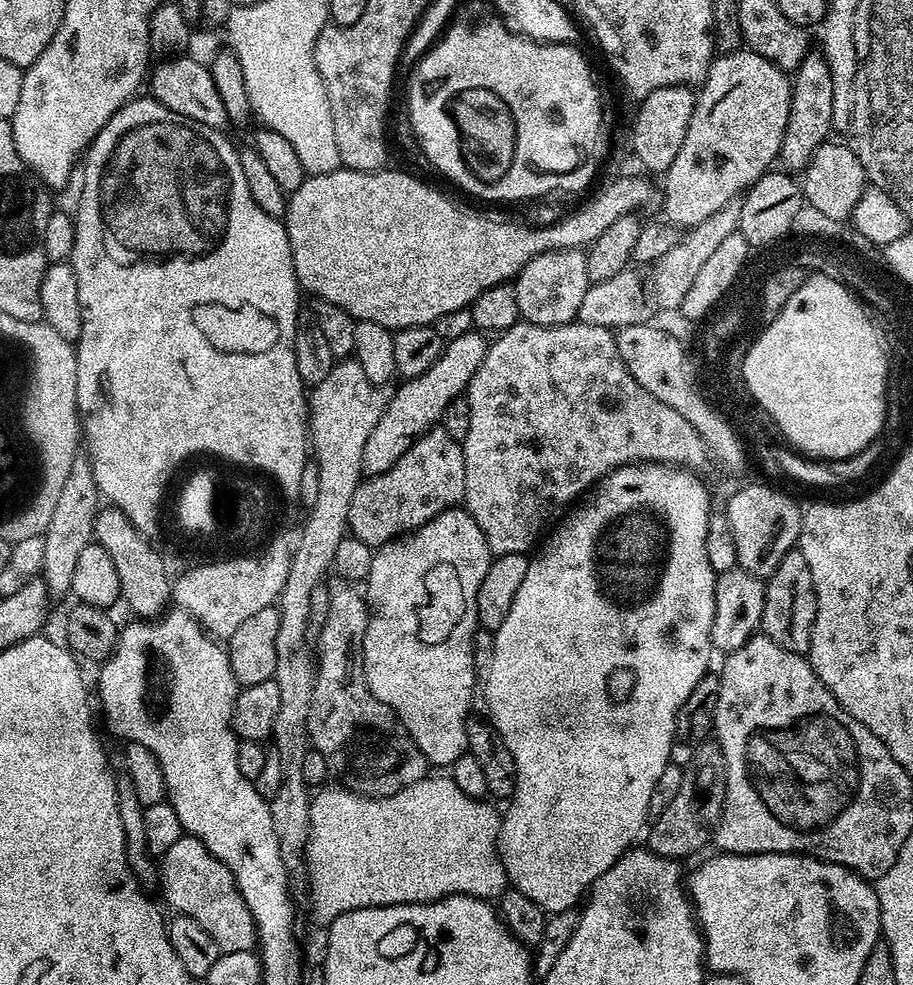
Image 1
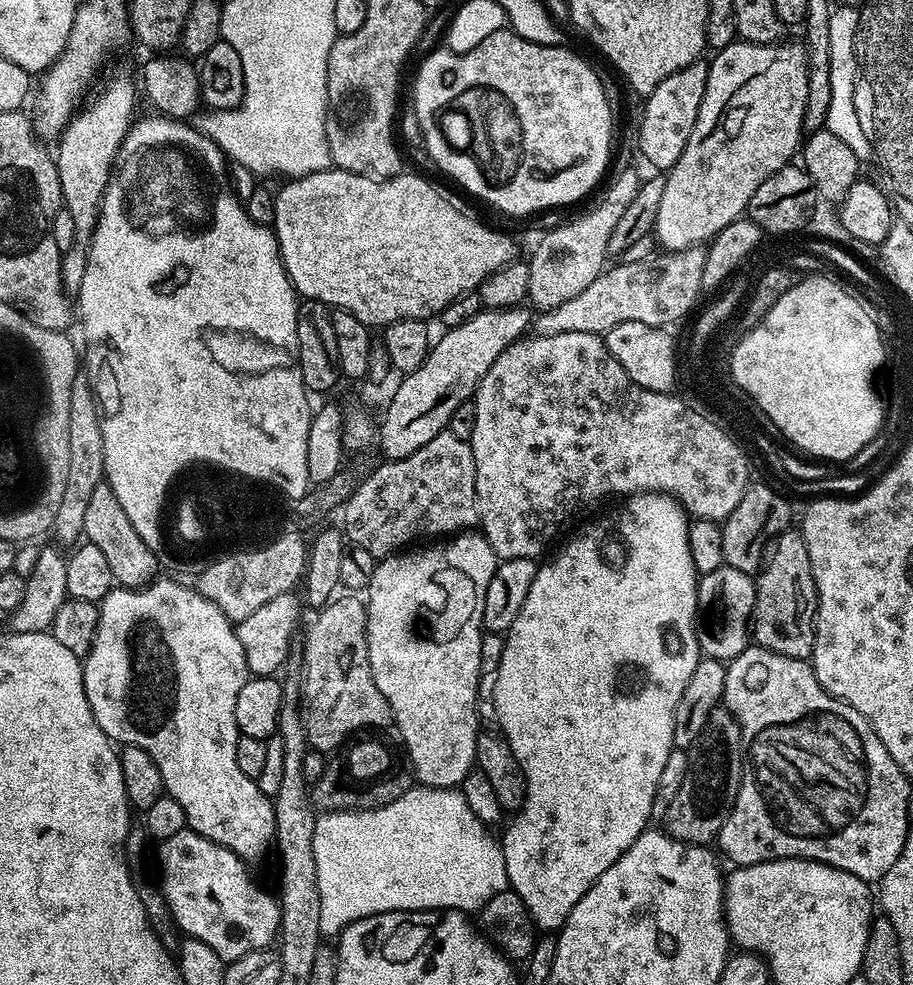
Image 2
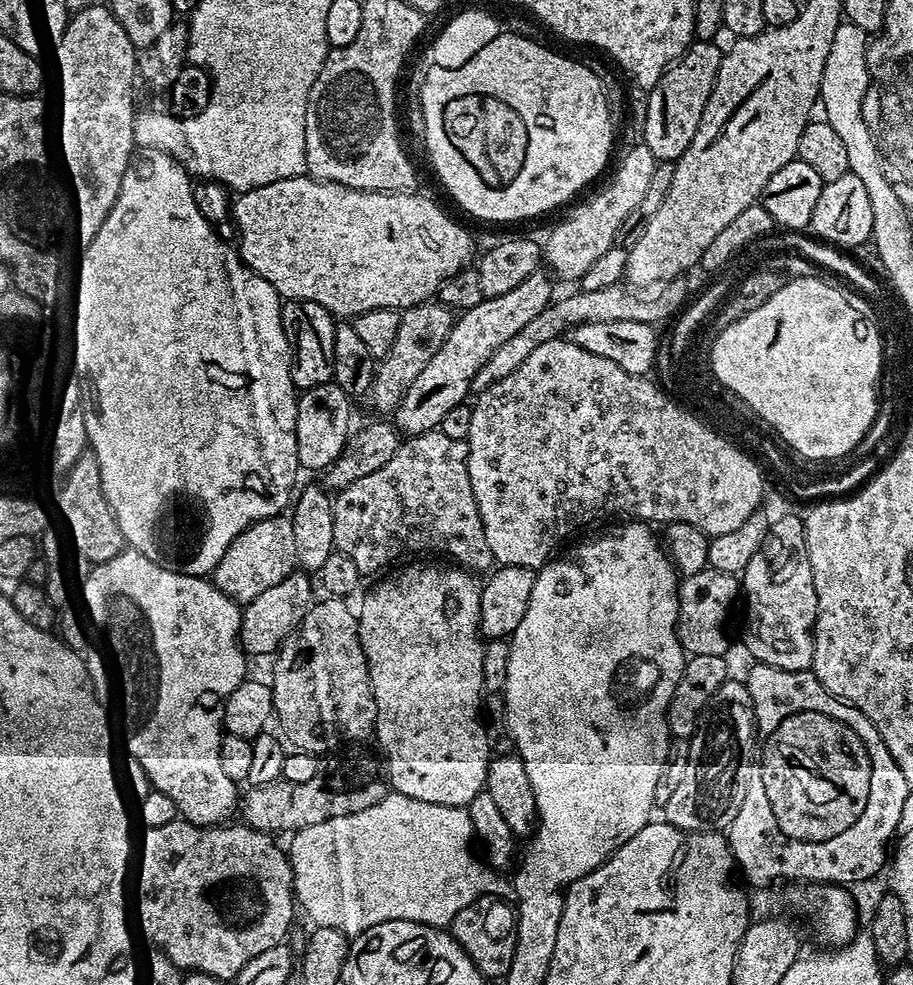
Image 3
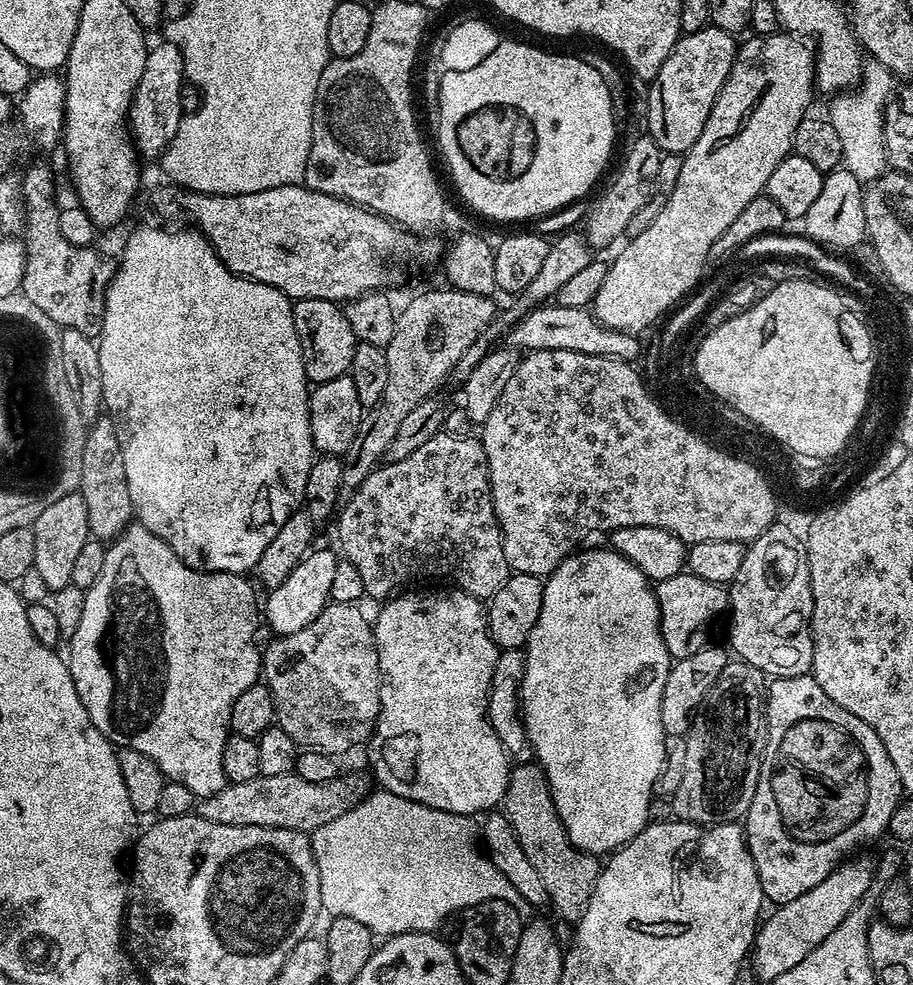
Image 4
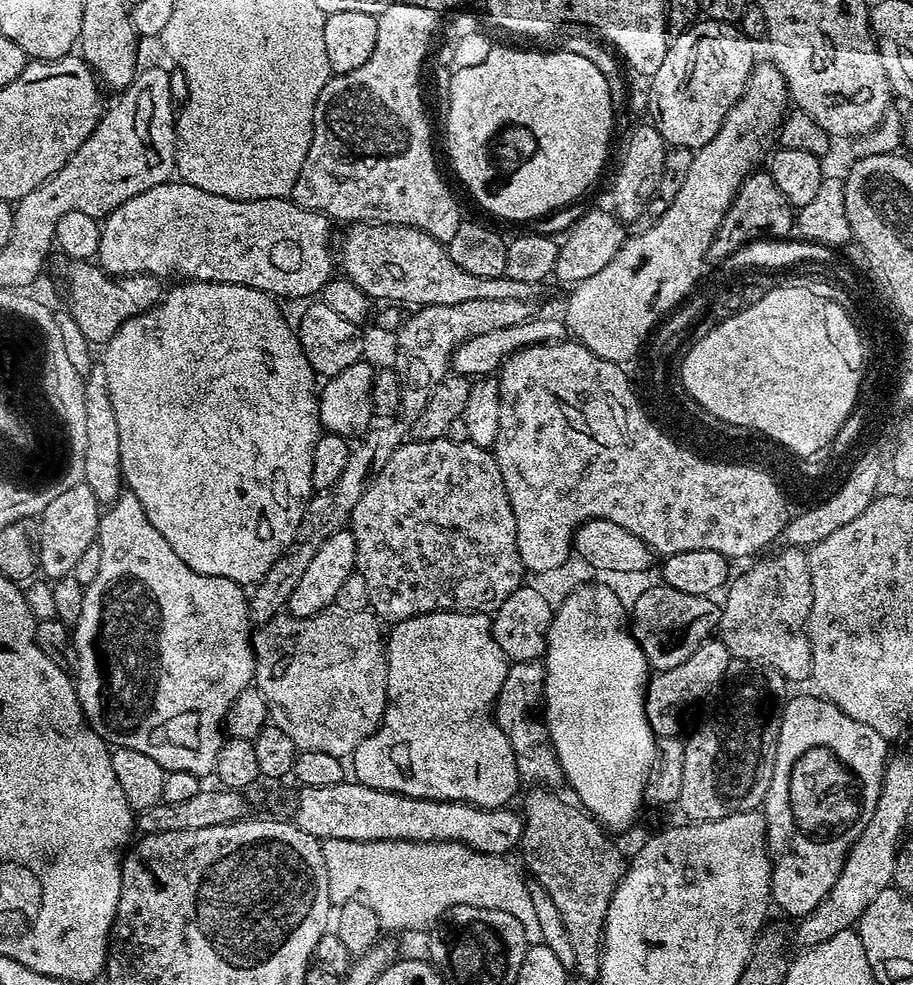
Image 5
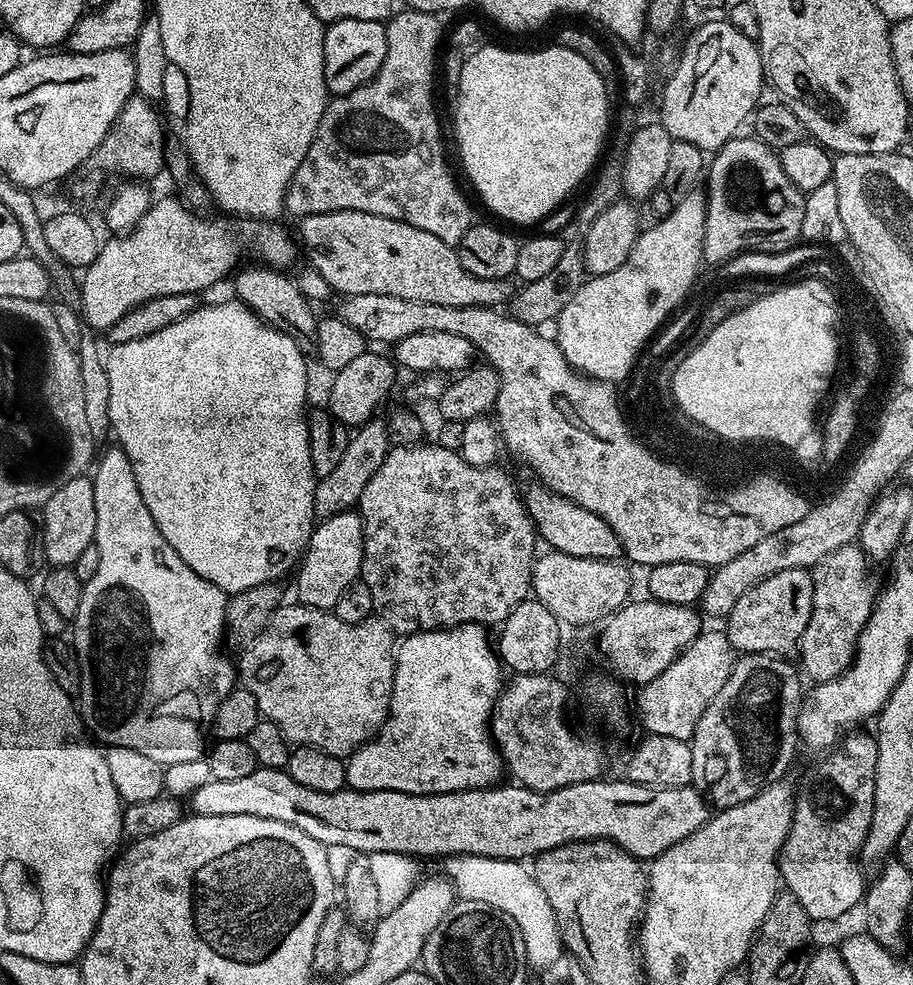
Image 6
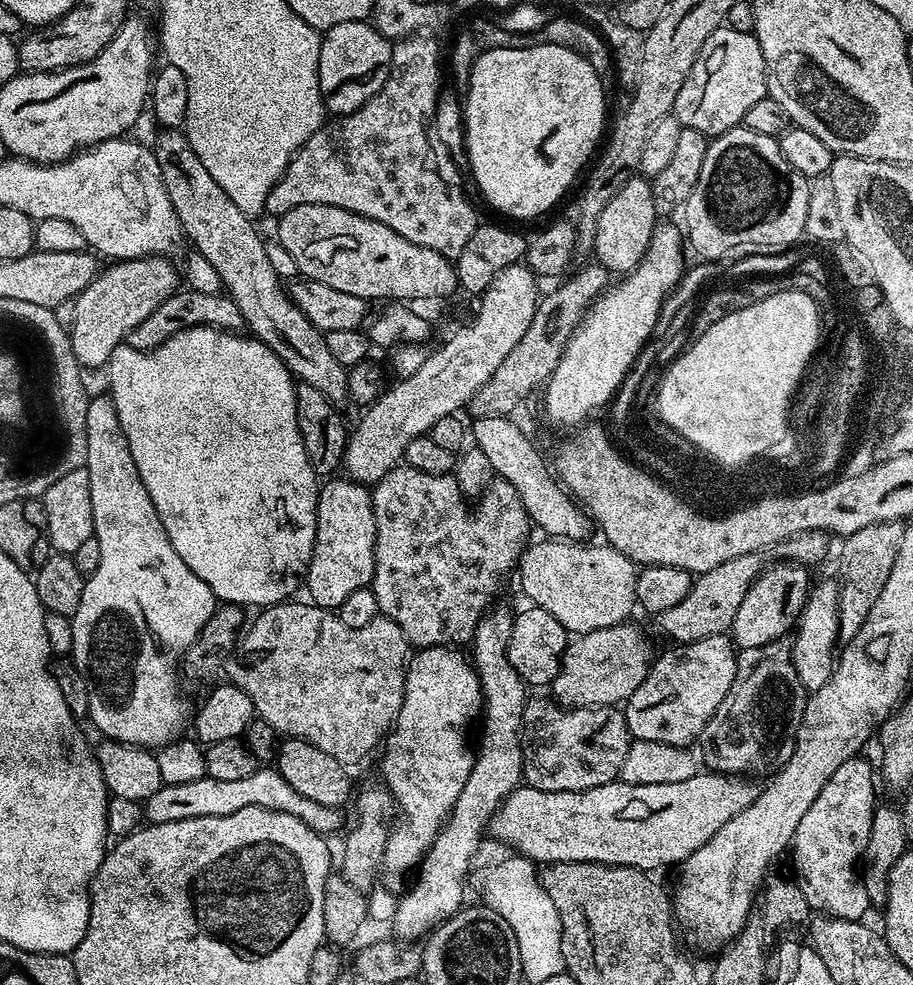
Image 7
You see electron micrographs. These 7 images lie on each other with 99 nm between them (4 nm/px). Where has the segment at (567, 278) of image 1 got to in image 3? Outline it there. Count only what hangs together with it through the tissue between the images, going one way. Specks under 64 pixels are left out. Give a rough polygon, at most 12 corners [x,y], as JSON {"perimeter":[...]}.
{"perimeter":[[636,142],[608,185],[542,244],[557,277],[579,281],[614,247],[657,163]]}

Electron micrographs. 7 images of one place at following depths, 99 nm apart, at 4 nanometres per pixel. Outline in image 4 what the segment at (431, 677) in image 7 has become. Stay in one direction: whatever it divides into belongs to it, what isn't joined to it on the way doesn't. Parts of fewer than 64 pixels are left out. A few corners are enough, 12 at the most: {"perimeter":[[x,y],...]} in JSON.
{"perimeter":[[468,592],[374,616],[383,791],[476,818],[509,758]]}

